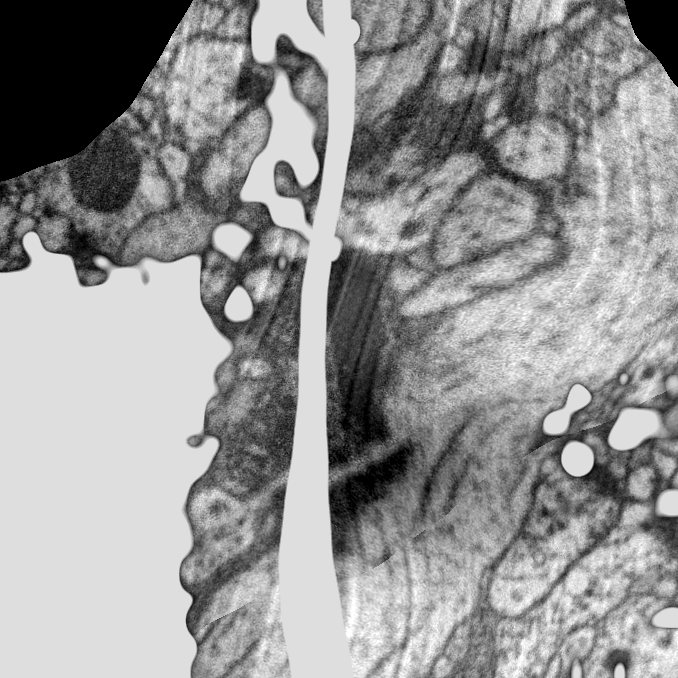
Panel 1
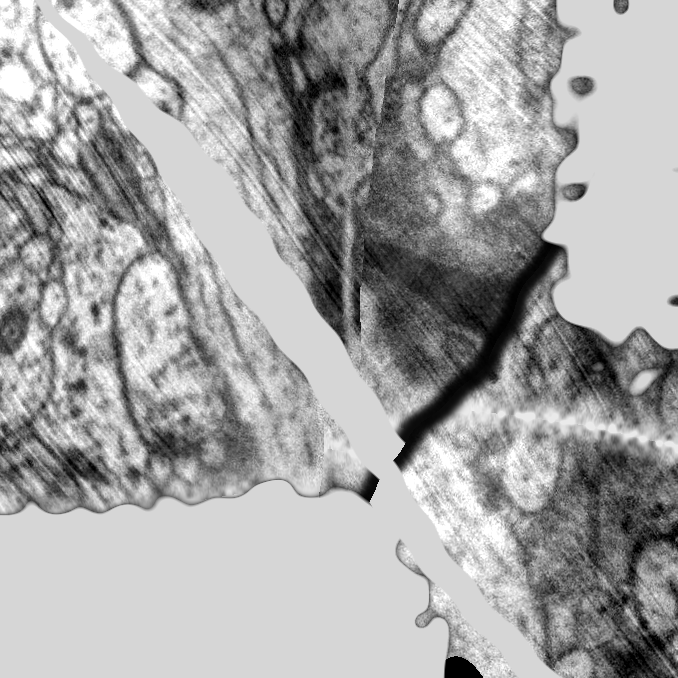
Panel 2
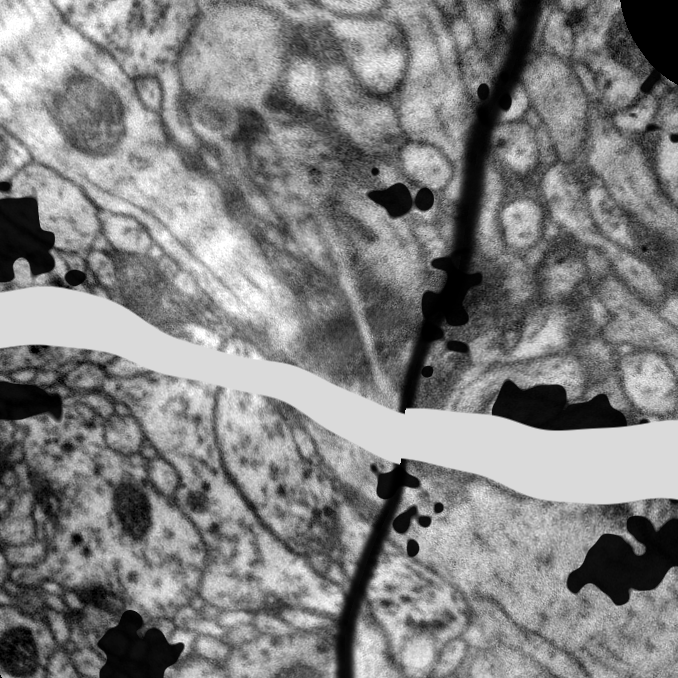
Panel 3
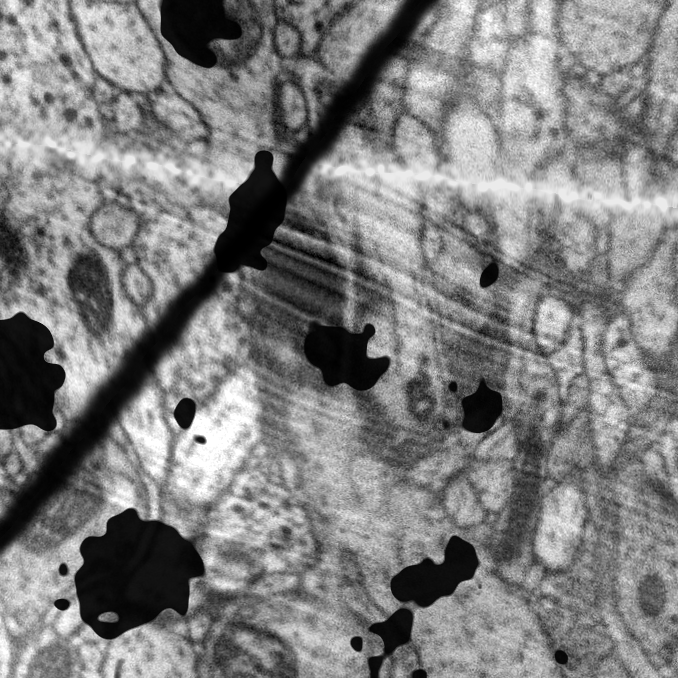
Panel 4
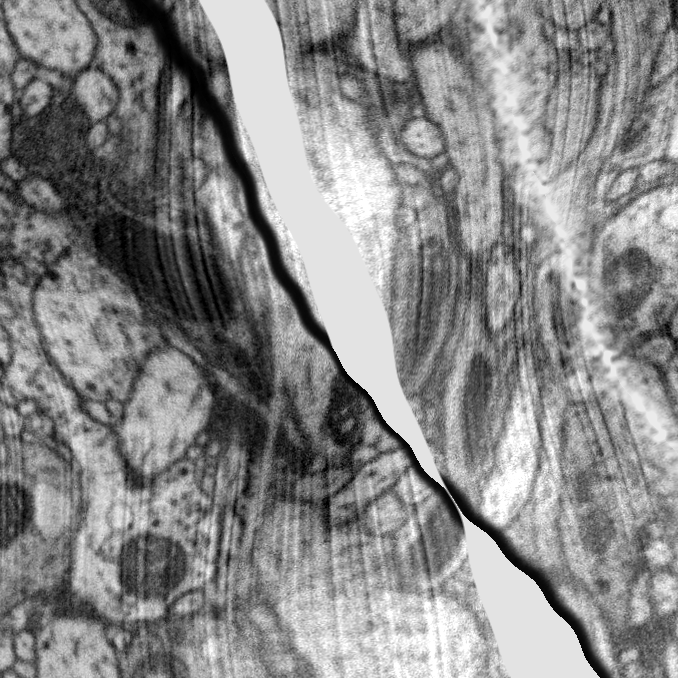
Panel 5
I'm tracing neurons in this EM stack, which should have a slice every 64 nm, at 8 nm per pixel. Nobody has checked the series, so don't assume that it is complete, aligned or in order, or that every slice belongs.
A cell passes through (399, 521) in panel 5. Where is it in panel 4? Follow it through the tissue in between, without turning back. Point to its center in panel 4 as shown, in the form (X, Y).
(462, 497)

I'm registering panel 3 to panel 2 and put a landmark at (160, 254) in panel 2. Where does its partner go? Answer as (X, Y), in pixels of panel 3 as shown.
(228, 332)

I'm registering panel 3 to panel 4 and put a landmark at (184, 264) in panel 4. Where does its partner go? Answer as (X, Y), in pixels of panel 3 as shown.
(197, 434)

